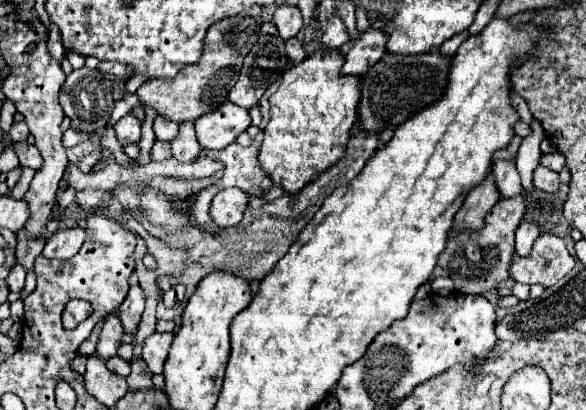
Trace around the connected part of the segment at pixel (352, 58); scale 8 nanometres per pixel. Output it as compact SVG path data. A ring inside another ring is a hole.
M370 27L368 31L364 31L354 47L346 53L346 63L342 67L344 75L362 75L366 73L386 51L386 41L388 41L388 33Z

